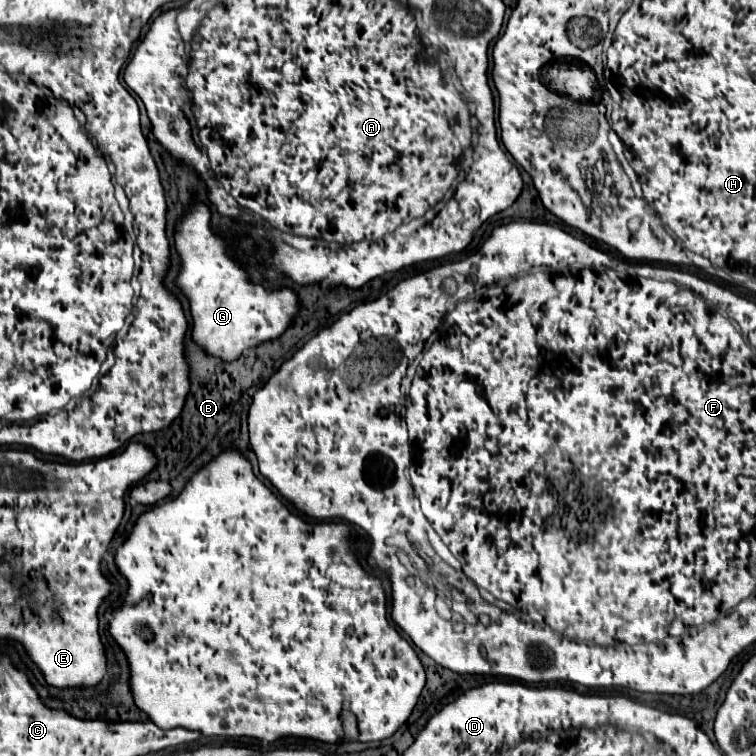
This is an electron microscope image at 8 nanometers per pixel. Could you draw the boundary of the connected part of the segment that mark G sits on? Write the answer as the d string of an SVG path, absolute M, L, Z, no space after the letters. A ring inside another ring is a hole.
M193 202L177 226L175 248L183 260L177 286L185 292L191 304L191 316L195 322L193 340L201 344L207 354L233 362L239 354L259 342L283 334L291 324L291 314L295 314L299 302L293 290L271 290L263 284L249 284L243 266L225 254L223 240L211 232L209 218L209 208L201 202Z

